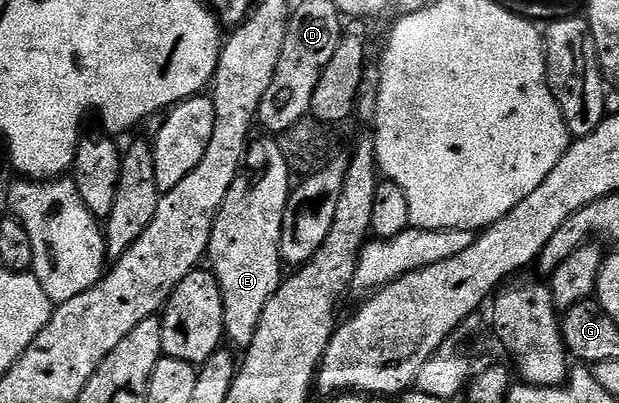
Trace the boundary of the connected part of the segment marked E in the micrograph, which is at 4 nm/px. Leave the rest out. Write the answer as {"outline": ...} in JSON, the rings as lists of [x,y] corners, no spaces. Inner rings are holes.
{"outline":[[[271,136],[262,137],[256,137],[248,145],[243,166],[217,212],[206,252],[209,262],[211,258],[209,269],[221,288],[226,341],[232,342],[232,347],[240,346],[243,352],[253,344],[257,324],[261,324],[261,312],[265,312],[265,304],[269,304],[273,292],[277,292],[285,277],[285,263],[279,257],[279,245],[285,208],[293,189],[293,172],[287,167],[278,141]]]}

